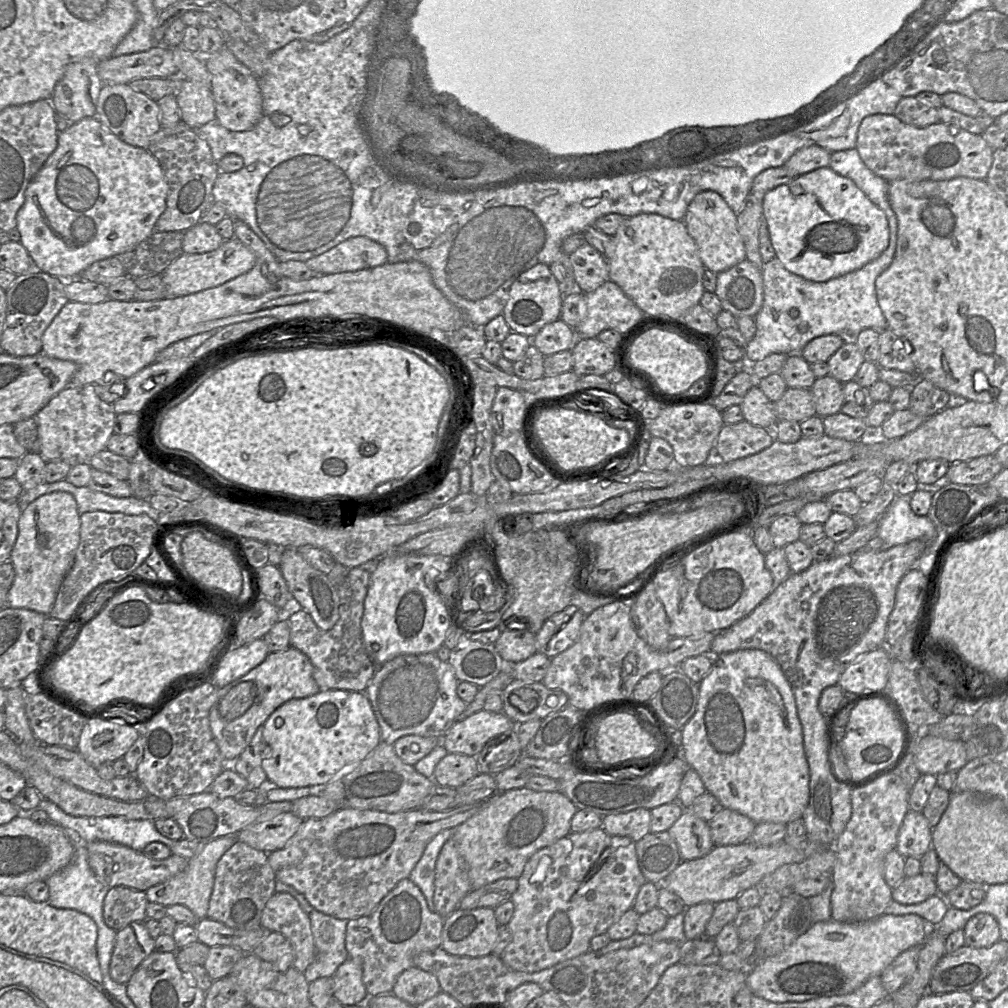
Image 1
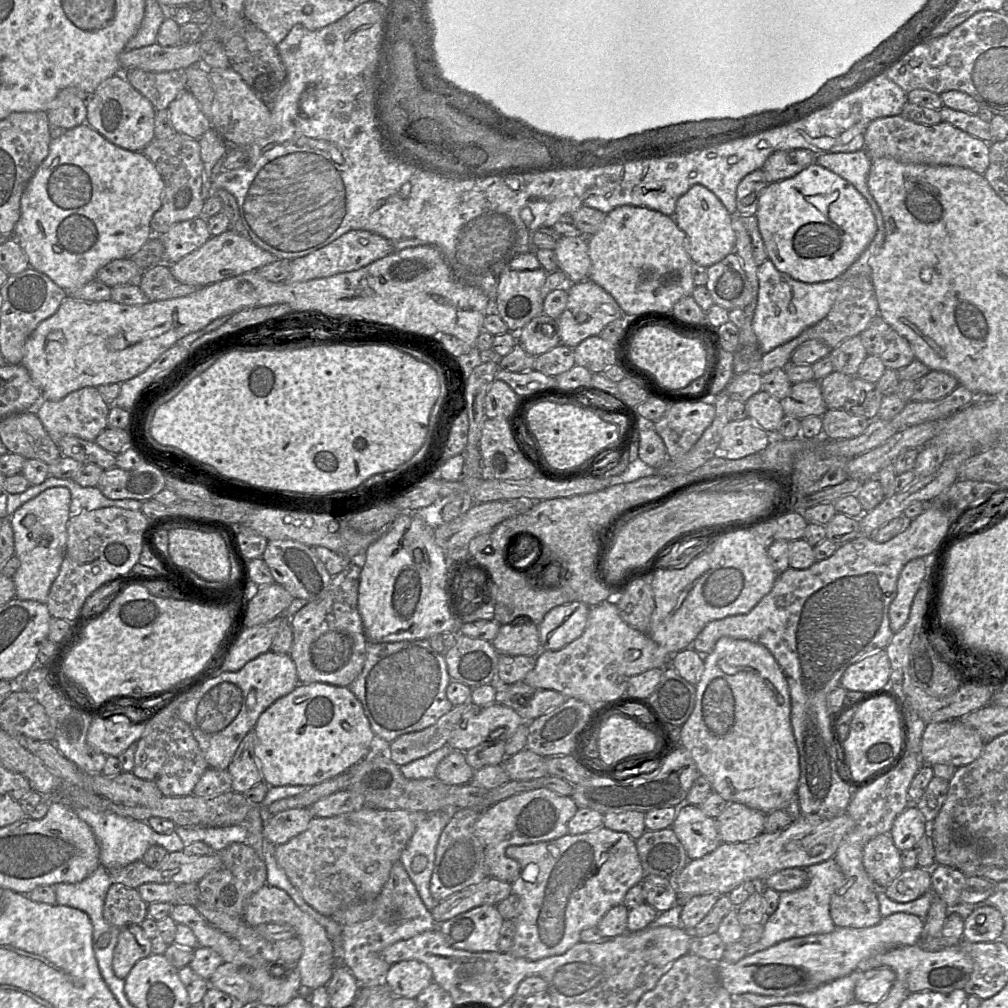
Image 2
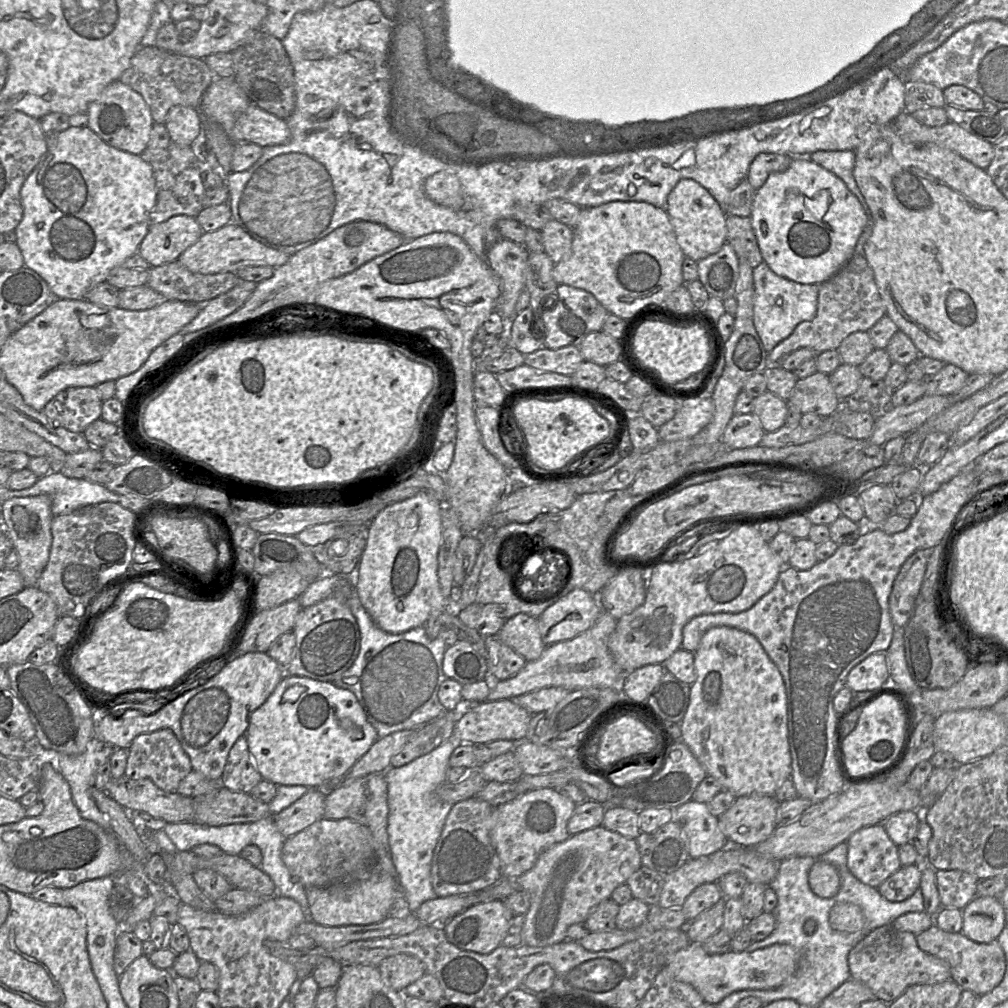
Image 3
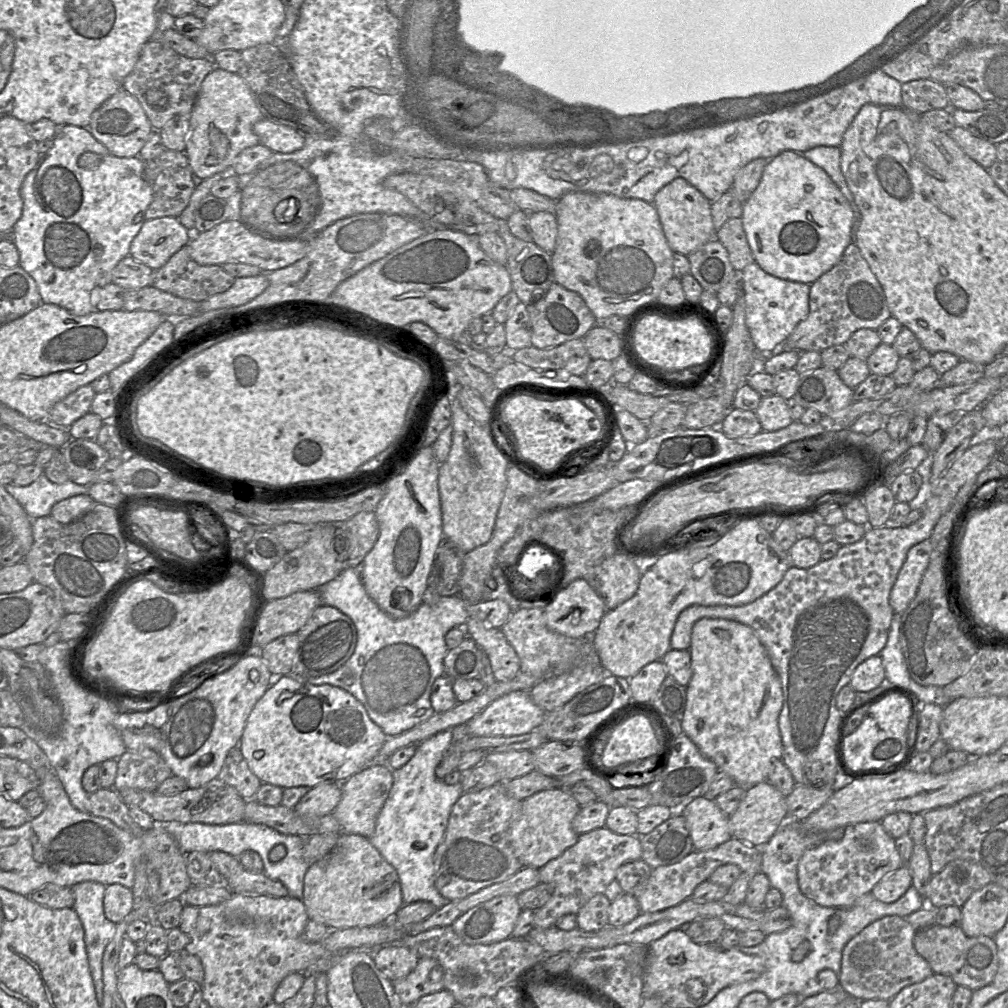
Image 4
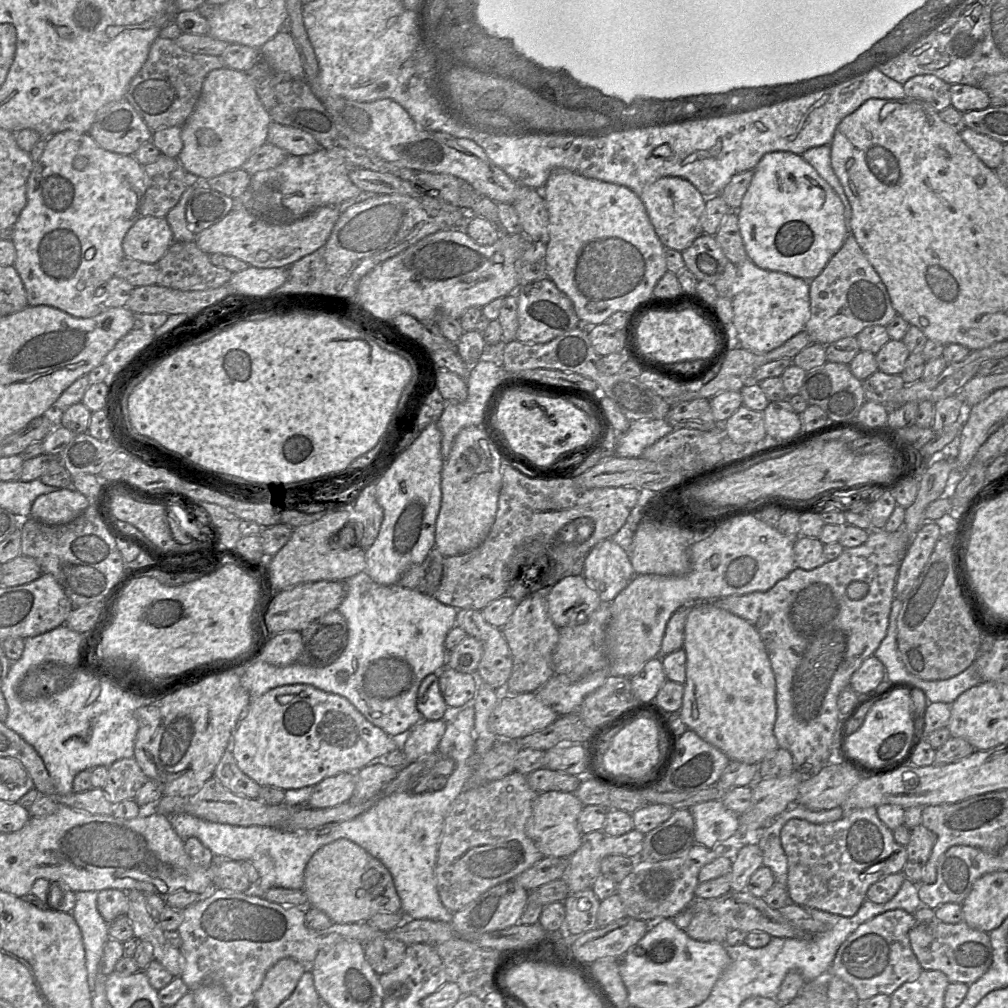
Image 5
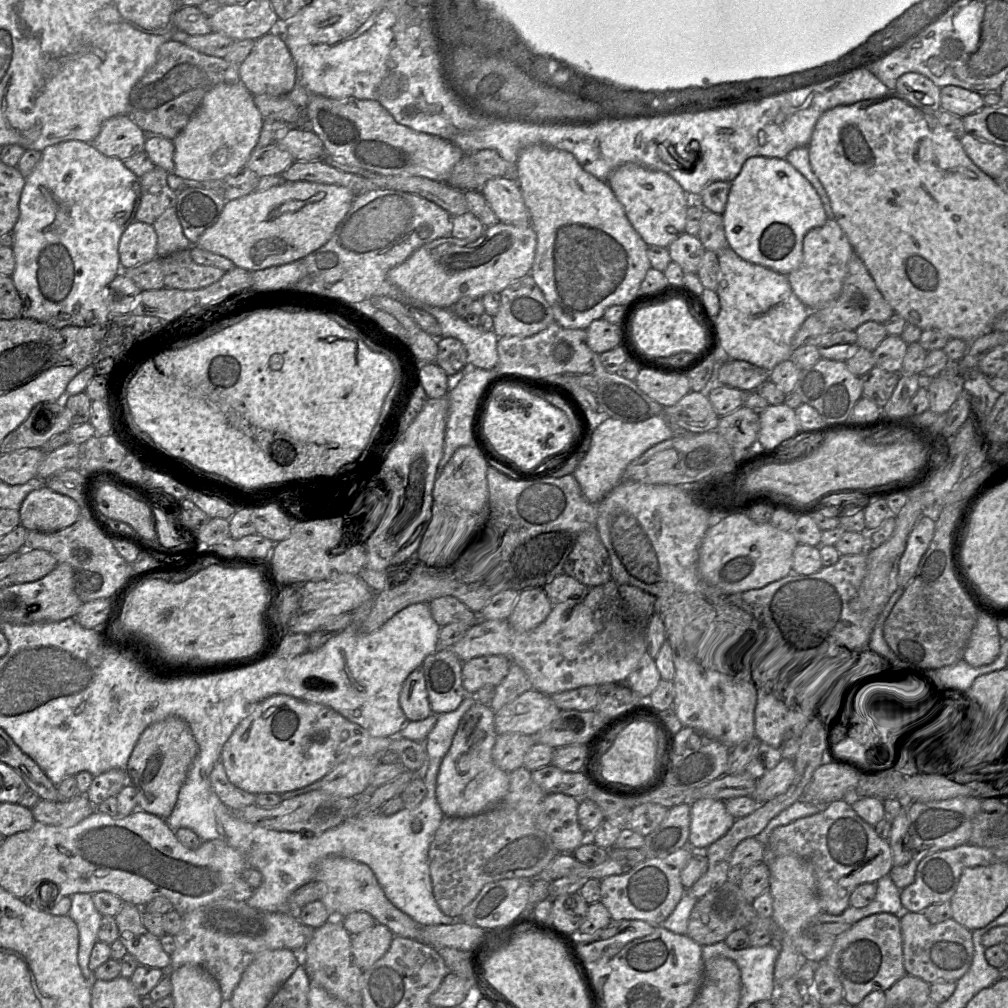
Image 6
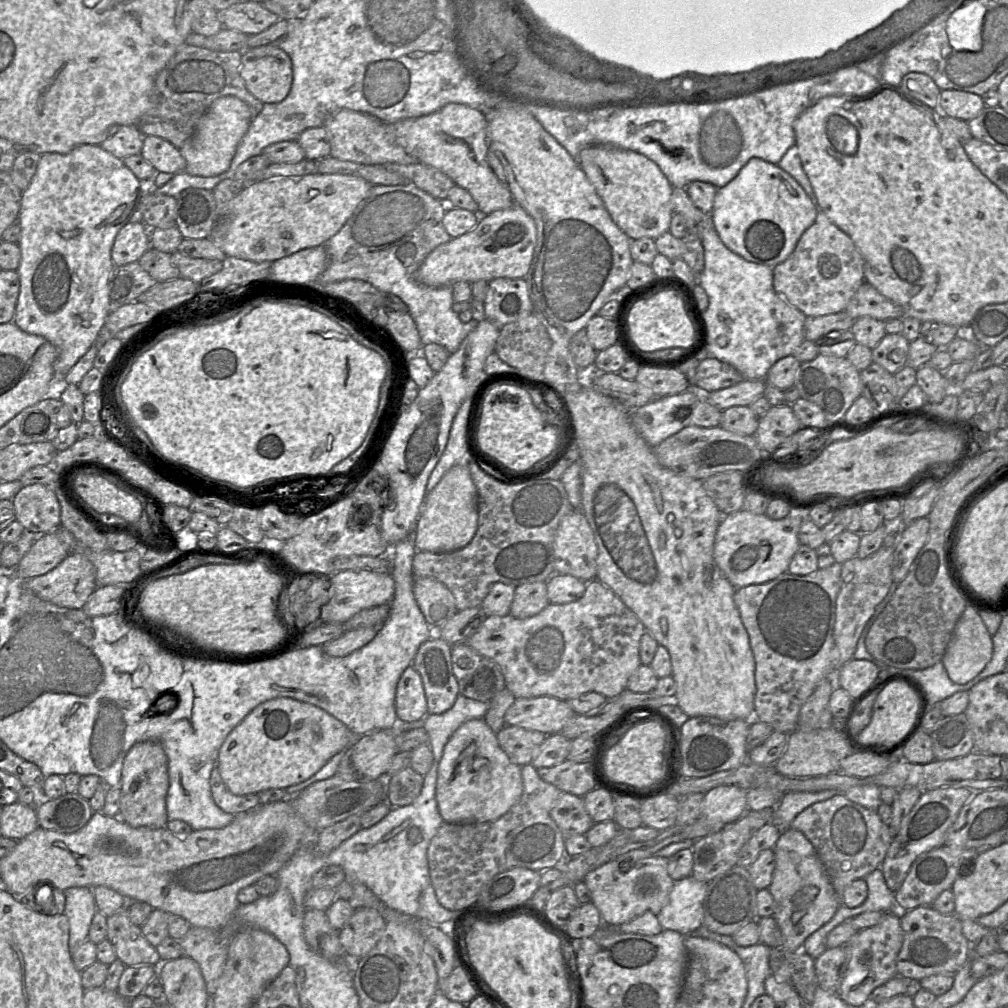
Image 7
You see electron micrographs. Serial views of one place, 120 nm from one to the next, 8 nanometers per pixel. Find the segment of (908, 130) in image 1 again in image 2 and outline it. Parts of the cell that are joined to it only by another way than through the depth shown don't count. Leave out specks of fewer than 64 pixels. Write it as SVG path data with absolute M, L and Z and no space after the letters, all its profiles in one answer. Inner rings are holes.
M896 115L878 118L869 124L863 150L871 161L887 157L906 164L961 166L983 175L989 166L990 145L948 122L924 125Z

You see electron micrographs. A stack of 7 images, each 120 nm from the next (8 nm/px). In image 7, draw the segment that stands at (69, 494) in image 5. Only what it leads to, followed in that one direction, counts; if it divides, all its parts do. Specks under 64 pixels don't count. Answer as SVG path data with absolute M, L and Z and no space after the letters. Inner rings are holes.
M43 484L24 486L12 499L16 520L25 530L46 534L60 527L60 503Z

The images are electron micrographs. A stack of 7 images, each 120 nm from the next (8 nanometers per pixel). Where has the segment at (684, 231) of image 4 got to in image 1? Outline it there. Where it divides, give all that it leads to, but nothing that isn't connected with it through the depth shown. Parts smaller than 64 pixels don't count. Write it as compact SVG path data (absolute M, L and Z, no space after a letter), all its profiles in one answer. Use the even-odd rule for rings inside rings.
M706 190L698 193L689 204L683 222L698 247L705 269L720 273L746 259L744 242L738 231L737 215L717 192Z

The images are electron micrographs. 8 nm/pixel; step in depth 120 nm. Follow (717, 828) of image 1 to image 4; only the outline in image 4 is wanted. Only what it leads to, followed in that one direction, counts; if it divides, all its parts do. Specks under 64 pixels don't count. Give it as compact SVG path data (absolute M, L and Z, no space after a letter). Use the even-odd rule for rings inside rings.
M768 781L746 788L744 799L729 816L732 837L749 845L763 847L787 820L786 797Z

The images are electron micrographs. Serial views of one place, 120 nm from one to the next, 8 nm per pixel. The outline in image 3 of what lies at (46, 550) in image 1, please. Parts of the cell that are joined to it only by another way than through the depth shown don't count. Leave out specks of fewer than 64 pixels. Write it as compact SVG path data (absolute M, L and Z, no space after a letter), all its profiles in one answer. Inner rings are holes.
M49 495L32 497L13 497L1 503L2 521L5 533L9 536L13 548L19 554L18 572L23 578L25 587L37 587L37 582L49 560L52 543L51 511L52 499Z

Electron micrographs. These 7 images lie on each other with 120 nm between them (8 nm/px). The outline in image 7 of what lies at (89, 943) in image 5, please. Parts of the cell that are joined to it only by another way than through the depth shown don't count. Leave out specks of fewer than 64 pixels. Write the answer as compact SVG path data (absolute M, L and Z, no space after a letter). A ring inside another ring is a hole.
M71 887L63 891L65 909L63 914L69 921L69 949L73 954L86 940L94 915L97 912L92 888Z

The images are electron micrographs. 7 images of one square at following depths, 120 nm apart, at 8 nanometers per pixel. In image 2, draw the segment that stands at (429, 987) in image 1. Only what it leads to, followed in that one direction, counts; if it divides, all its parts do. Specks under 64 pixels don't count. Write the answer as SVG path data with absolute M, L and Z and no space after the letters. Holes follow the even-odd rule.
M417 960L397 962L389 968L386 985L395 997L416 999L433 982L431 969Z

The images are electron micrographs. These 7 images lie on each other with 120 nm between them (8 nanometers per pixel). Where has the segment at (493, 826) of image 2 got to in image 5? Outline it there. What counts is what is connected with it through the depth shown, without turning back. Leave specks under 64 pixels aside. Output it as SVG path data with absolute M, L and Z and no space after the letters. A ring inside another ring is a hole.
M549 791L538 794L526 824L526 834L543 857L568 858L579 849L583 834L578 818L583 807L574 793Z

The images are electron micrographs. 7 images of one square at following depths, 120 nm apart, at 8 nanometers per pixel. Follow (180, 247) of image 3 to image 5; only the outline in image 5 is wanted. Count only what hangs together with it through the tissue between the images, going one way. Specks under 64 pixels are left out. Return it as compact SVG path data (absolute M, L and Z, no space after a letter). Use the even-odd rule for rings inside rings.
M141 216L124 236L125 257L156 264L174 242L165 217Z

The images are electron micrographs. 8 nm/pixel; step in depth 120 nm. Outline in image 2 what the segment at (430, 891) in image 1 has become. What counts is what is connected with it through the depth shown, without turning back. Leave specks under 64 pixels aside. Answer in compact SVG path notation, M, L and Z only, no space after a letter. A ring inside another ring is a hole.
M452 810L428 813L417 826L399 859L429 911L438 903L430 893L436 847L441 833L451 817Z

